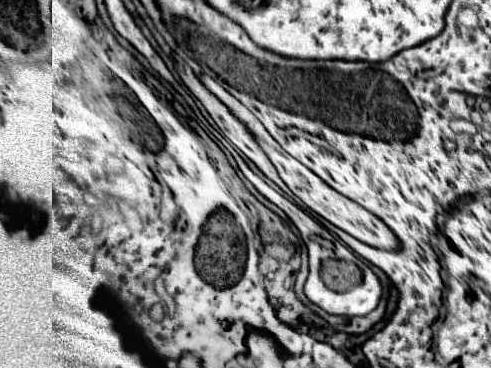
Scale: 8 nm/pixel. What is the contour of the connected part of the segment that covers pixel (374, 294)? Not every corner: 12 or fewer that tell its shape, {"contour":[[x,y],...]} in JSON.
{"contour":[[367,281],[335,293],[307,289],[307,299],[327,313],[367,315],[381,297],[381,283]]}

